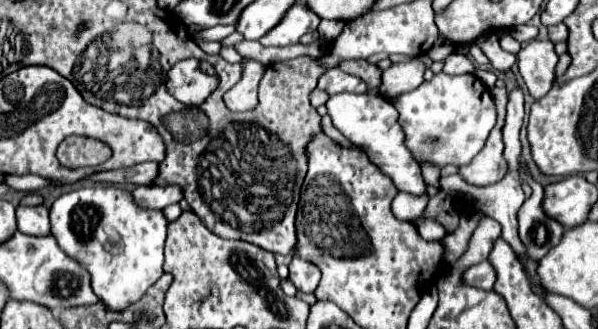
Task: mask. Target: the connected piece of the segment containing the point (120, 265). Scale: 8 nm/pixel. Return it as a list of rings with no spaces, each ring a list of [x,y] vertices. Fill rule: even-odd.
[[[83,187],[63,193],[51,207],[51,235],[71,259],[77,259],[81,267],[89,271],[93,293],[99,295],[99,301],[113,311],[133,305],[145,295],[147,287],[151,287],[153,281],[163,275],[161,257],[167,235],[167,219],[161,211],[137,207],[129,191],[117,187]]]

